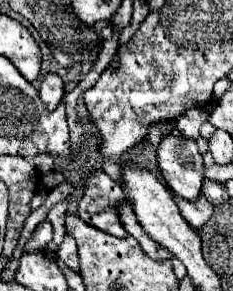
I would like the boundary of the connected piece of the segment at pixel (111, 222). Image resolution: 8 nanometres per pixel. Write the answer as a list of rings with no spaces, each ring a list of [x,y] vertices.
[[[103,170],[89,172],[89,182],[83,198],[79,200],[77,216],[95,226],[105,230],[117,238],[127,238],[127,230],[117,212],[117,204],[125,202],[125,194],[117,182],[113,182]]]

